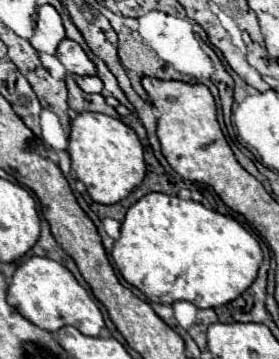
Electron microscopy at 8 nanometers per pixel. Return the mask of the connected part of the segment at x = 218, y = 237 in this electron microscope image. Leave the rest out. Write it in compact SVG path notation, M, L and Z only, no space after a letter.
M151 192L135 202L121 224L121 238L111 252L121 276L135 288L139 288L151 302L173 304L177 300L193 302L197 308L217 308L239 298L257 278L257 270L263 262L263 252L257 239L231 216L223 216L215 210L207 210L193 200L181 200Z

